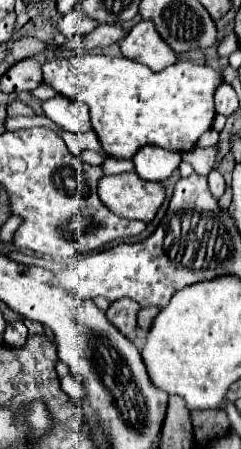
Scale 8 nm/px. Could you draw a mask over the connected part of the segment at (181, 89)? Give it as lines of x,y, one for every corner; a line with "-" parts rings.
80,54
70,58
54,58
42,64
44,82
52,84
62,96
88,104
94,132
98,134
104,152
112,158
132,158
140,146
154,144
170,152
188,152
194,148
196,140
212,126
214,120
214,92
222,82
222,76
210,66
192,64
188,60
178,60
176,64
164,68
162,72
152,72
148,66
132,62
124,56
104,56
104,54

